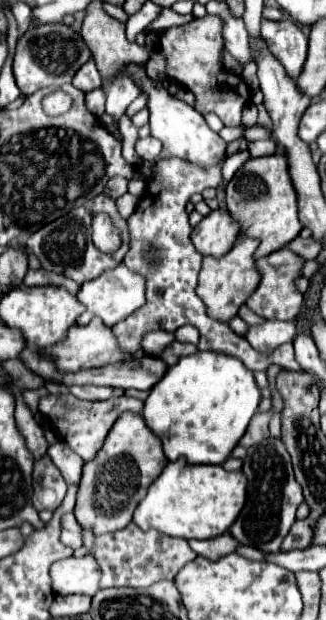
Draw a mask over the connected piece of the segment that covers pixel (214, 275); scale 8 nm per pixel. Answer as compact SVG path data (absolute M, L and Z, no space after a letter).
M239 239L239 243L233 245L233 249L223 255L221 259L215 257L203 257L203 267L199 271L199 283L197 283L197 295L203 299L207 313L217 319L217 321L231 321L239 307L247 301L247 297L255 291L257 283L259 283L259 271L255 267L255 259L253 253L257 249L257 241L255 239Z

